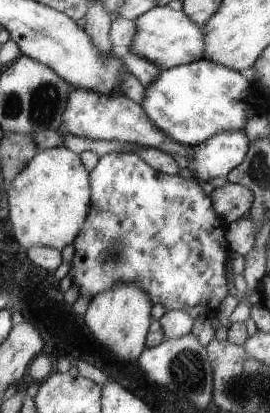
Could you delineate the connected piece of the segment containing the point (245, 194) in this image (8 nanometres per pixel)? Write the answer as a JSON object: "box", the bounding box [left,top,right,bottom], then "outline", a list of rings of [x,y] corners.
{"box":[209,182,252,223],"outline":[[[228,182],[215,187],[209,194],[213,210],[227,223],[242,218],[248,211],[252,201],[252,192],[244,186]]]}

